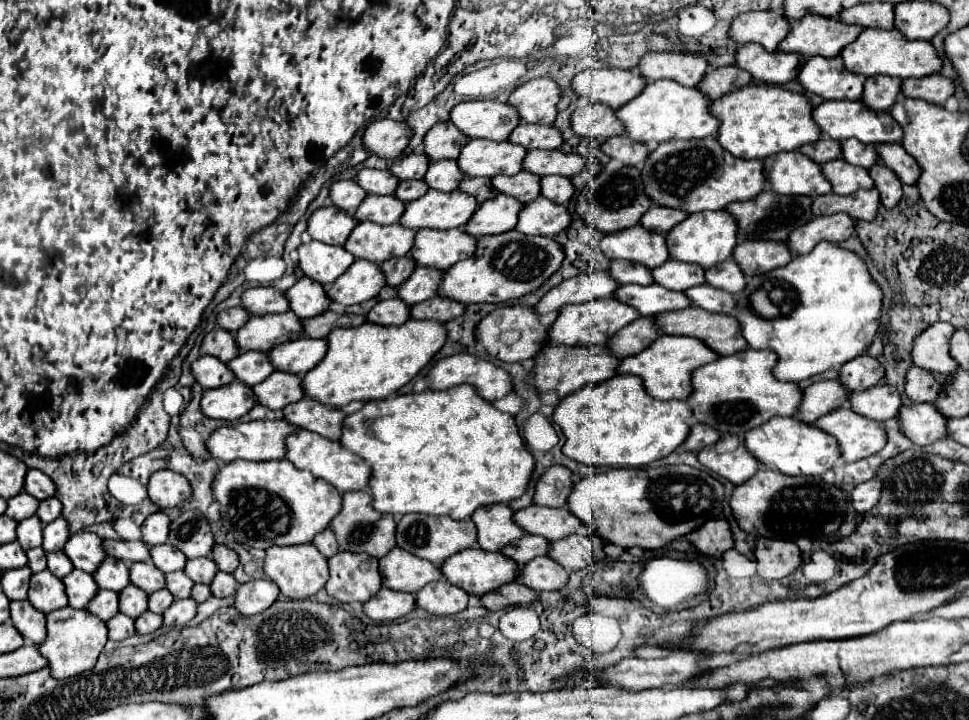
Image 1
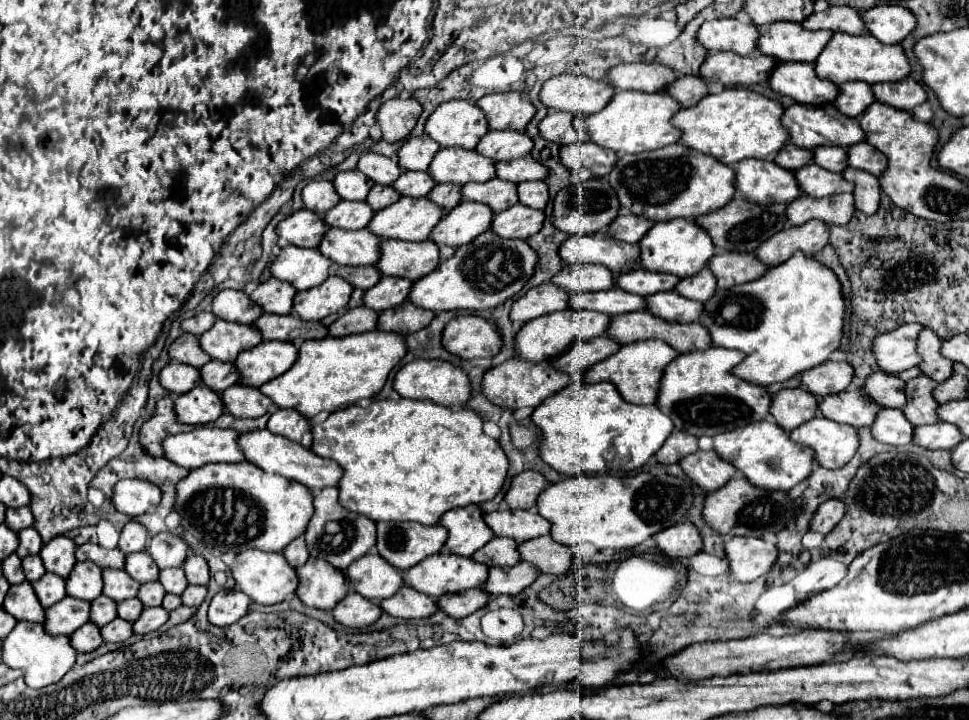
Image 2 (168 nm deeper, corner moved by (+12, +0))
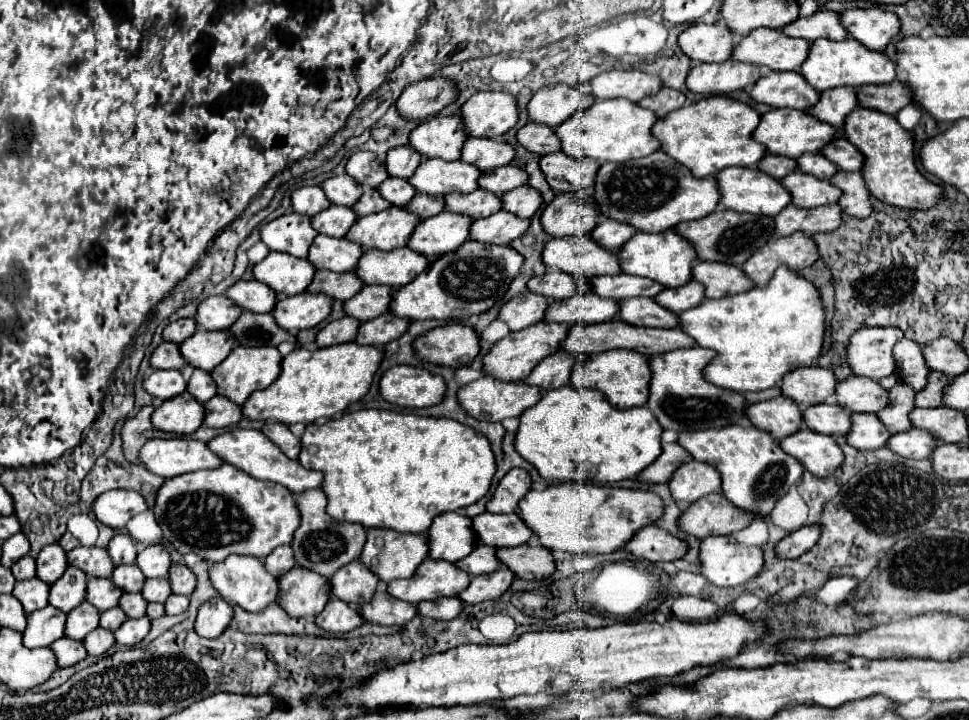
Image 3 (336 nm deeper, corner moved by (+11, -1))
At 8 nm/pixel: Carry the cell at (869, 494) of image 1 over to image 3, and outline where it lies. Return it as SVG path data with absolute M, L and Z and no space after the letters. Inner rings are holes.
M803 526L803 528L791 532L789 536L785 536L775 546L775 556L785 558L785 560L799 558L801 554L805 554L807 550L811 550L817 544L819 534L821 534L819 526Z

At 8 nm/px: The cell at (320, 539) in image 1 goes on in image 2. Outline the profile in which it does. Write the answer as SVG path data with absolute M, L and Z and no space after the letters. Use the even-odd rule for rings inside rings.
M304 537L294 539L294 541L284 549L284 557L286 557L286 561L288 561L290 565L294 565L294 567L304 565L306 559L310 557L310 553L308 553L308 549L306 549L306 539L304 539Z

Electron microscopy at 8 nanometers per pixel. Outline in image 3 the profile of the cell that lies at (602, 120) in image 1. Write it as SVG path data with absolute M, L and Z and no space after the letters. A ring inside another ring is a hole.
M527 122L523 128L517 130L517 142L535 154L555 154L561 150L559 146L559 138L555 136L555 130L551 126L545 124L535 124L535 122Z

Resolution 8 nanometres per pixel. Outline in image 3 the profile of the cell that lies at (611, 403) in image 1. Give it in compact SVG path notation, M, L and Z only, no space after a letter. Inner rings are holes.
M563 386L557 390L549 390L541 396L541 400L527 408L519 416L519 428L515 434L515 450L533 464L539 476L547 482L591 482L591 484L611 484L619 480L633 480L637 474L647 468L661 454L661 432L663 428L655 420L653 412L643 408L613 408L605 396L597 390L581 392L575 386Z

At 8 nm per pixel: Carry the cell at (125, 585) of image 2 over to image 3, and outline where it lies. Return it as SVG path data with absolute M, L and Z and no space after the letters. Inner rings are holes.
M89 578L87 580L87 594L85 602L93 604L99 612L105 612L113 606L117 606L121 592L109 578Z

